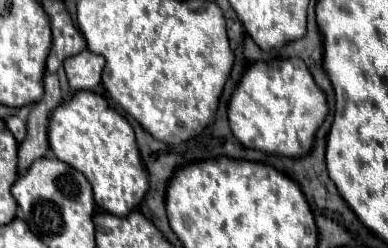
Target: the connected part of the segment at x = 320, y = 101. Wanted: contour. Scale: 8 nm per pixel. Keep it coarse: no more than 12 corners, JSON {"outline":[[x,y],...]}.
{"outline":[[301,58],[255,62],[229,102],[245,148],[307,156],[329,112]]}

